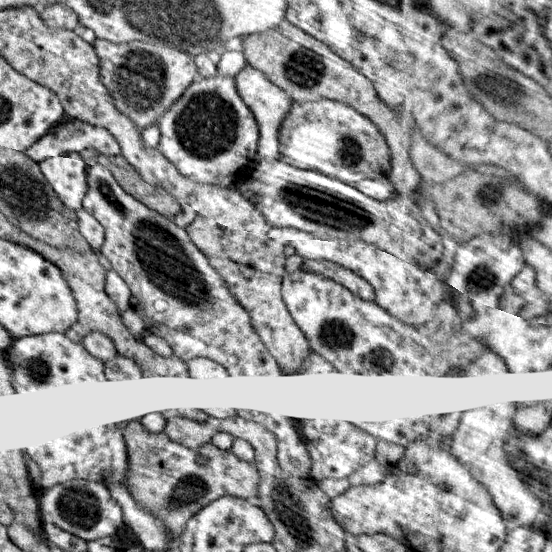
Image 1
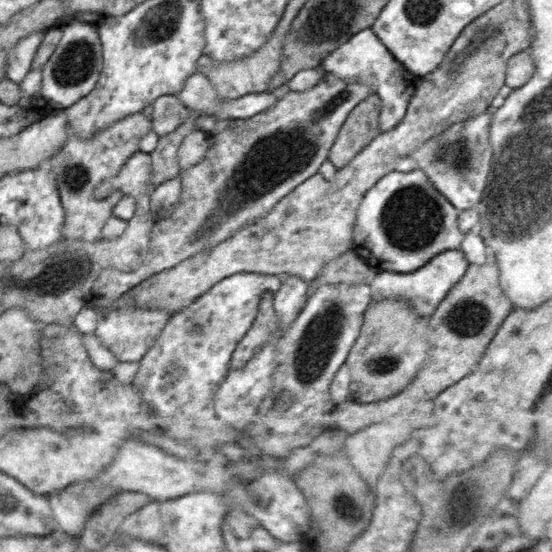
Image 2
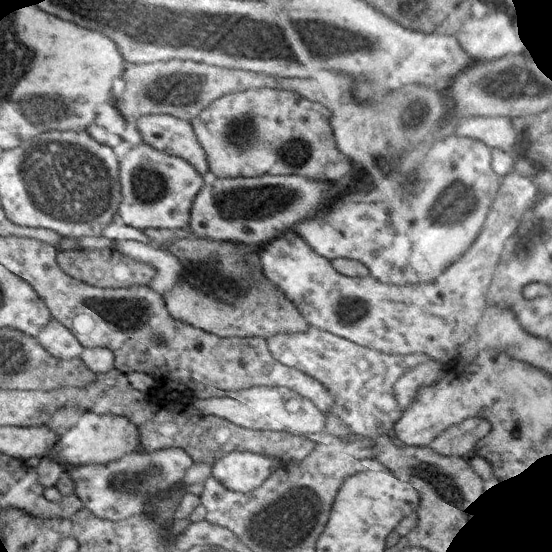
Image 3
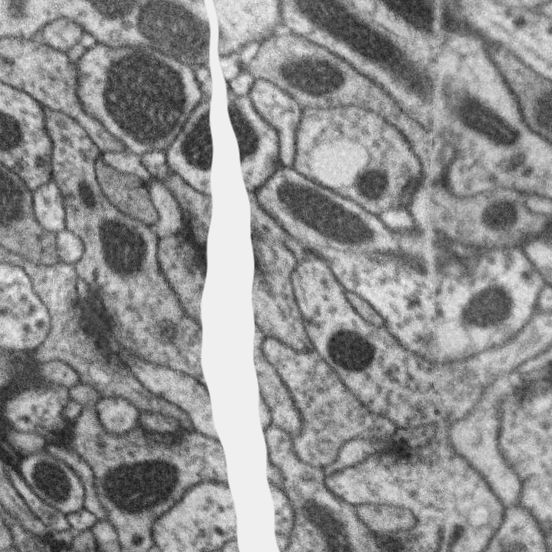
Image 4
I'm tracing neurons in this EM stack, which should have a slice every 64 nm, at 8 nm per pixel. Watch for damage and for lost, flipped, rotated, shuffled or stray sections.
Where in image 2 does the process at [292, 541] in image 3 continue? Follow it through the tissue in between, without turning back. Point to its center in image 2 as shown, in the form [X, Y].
[80, 163]

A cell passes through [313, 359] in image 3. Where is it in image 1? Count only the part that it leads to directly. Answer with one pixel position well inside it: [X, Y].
[337, 448]

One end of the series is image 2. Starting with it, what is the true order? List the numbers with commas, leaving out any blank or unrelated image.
2, 1, 4, 3

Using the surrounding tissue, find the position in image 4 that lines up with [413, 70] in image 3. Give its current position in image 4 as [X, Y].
[517, 177]

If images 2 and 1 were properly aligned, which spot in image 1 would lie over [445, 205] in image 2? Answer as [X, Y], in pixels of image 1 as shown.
[193, 89]

